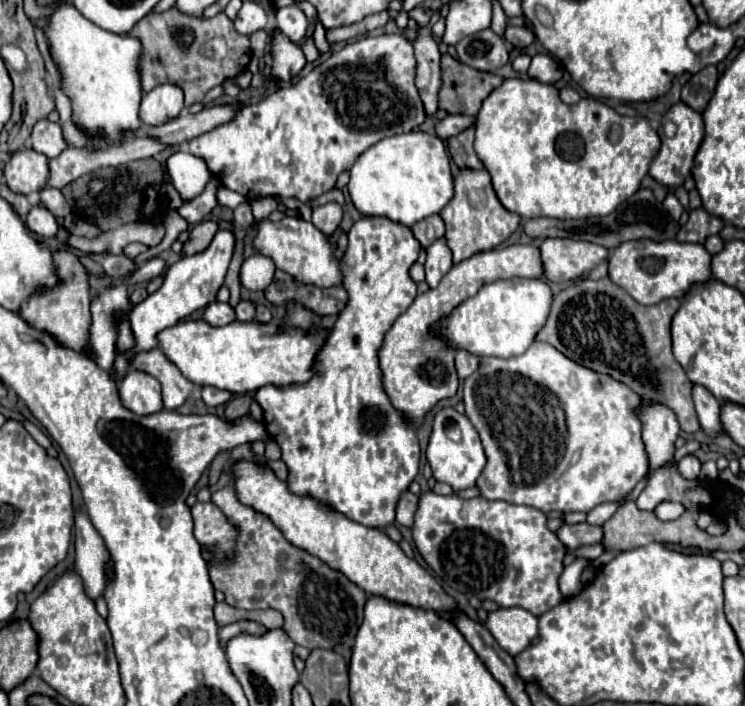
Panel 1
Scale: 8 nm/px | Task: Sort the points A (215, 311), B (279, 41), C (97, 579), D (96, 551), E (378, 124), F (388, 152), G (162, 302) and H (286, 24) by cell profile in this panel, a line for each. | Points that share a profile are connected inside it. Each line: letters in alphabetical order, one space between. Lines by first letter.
A
B
C D
E
F
G
H

